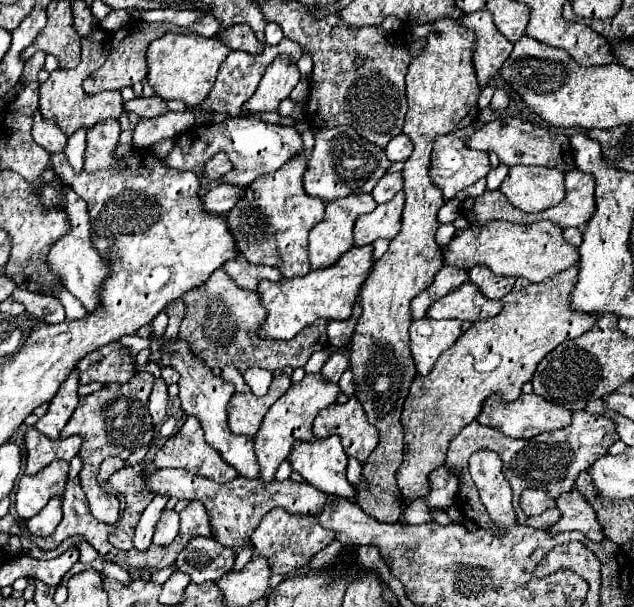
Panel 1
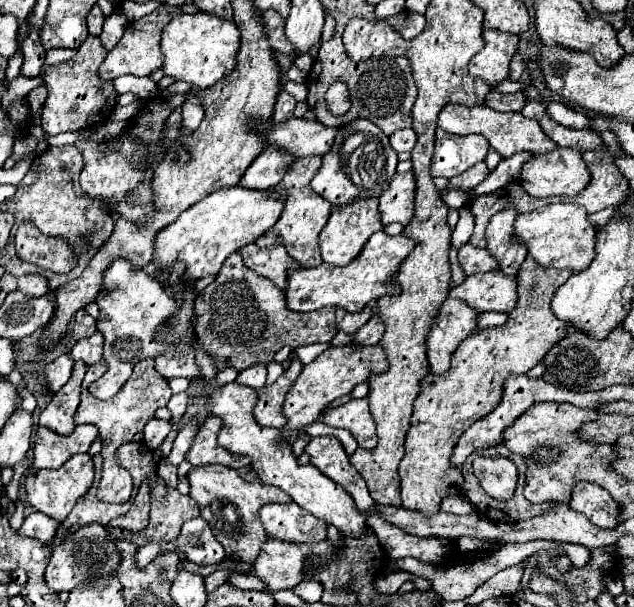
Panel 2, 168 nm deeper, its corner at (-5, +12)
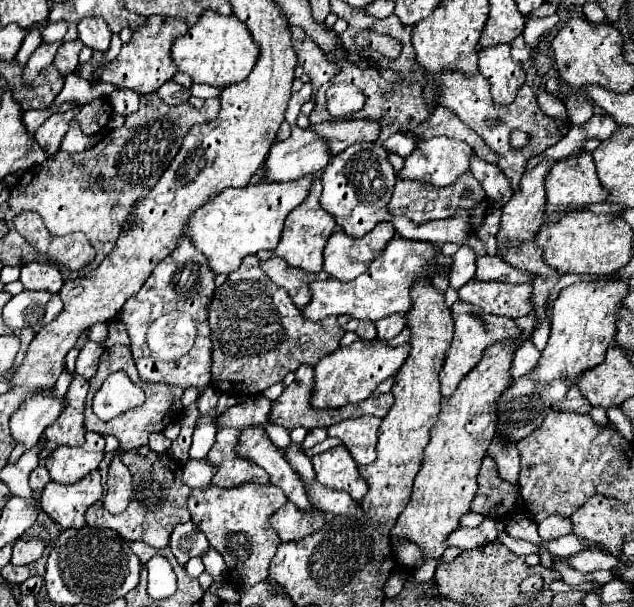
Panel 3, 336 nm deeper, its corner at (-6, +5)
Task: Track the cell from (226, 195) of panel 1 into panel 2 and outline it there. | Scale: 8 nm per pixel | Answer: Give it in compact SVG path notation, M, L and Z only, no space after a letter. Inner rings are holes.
M266 148L248 166L248 170L244 172L244 176L238 182L238 186L242 186L242 188L254 188L254 190L274 188L282 180L284 172L286 172L286 168L290 166L292 160L294 158L286 150Z

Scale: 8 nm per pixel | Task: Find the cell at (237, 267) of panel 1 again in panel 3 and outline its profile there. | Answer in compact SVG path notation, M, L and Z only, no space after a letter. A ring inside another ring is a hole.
M269 259L269 261L261 261L261 269L271 277L273 283L277 283L279 287L283 287L291 299L297 303L299 309L303 309L309 299L311 299L311 291L309 291L309 283L315 279L325 279L325 273L307 273L303 269L295 269L289 267L287 263L283 263L283 259Z

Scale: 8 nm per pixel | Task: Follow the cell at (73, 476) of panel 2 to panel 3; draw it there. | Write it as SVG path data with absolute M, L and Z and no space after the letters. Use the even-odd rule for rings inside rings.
M91 471L87 479L81 479L75 485L63 485L49 481L41 491L39 503L41 509L63 529L83 527L85 511L99 501L103 495L99 471Z

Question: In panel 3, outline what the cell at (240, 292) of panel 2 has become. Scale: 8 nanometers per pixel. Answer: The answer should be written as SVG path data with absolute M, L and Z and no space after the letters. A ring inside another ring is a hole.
M257 255L243 259L241 267L215 289L209 307L209 327L213 339L211 381L219 391L235 397L261 395L267 387L283 381L289 371L297 371L305 363L319 363L339 347L345 333L337 317L317 323L303 317L287 291L259 269Z

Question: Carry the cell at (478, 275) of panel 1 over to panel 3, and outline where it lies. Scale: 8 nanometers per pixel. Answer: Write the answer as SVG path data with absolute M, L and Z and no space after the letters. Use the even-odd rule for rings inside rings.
M543 159L539 161L531 171L523 173L521 177L521 187L517 193L513 193L511 201L503 207L503 217L501 217L501 229L499 229L499 253L503 253L503 247L507 241L511 239L519 239L519 241L531 241L541 223L543 223L543 213L545 213L545 177L549 173L549 169L557 163L557 159Z

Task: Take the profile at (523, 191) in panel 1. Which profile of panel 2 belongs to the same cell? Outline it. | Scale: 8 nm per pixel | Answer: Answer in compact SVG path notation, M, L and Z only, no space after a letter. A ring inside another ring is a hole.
M558 148L548 154L534 154L524 166L520 174L520 186L534 198L546 198L546 196L574 196L580 190L586 188L590 182L590 174L586 164L582 162L582 152L572 148Z

